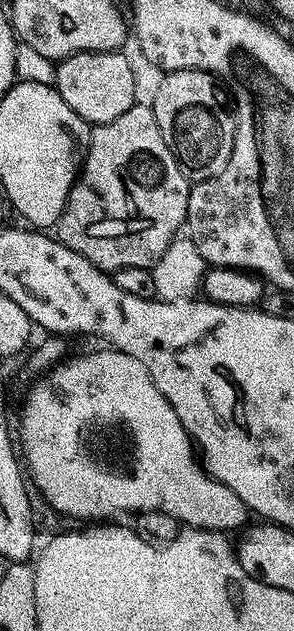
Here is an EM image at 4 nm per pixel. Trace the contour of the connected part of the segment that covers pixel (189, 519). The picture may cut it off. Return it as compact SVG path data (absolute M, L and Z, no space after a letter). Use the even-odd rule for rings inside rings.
M102 349L106 351L90 351L87 355L78 355L67 358L56 367L51 367L45 377L34 381L30 387L30 392L26 395L26 400L22 403L22 447L20 443L20 455L24 460L25 470L28 472L28 479L31 484L38 486L38 491L59 511L62 515L71 515L74 519L94 519L90 521L110 521L113 515L122 515L125 511L134 511L141 513L143 511L163 511L172 518L177 519L179 524L188 527L203 527L209 531L220 531L223 533L237 532L239 529L247 526L248 512L244 501L228 489L228 485L217 483L213 477L206 474L201 462L196 458L196 448L190 435L180 425L180 417L176 417L176 409L168 405L164 393L156 389L152 377L132 357L123 351L113 349Z

